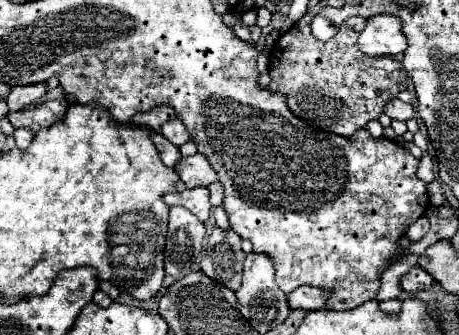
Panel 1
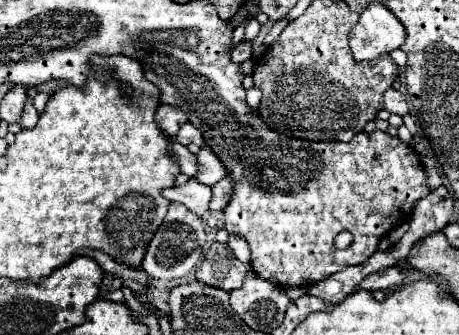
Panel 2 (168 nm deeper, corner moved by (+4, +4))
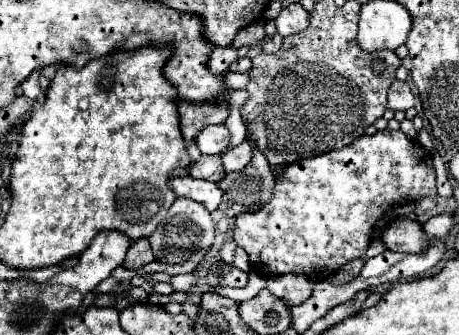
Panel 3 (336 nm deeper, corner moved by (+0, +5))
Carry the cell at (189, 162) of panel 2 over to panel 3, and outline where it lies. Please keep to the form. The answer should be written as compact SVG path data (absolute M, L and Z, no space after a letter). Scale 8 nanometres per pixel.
M202 155L196 163L188 167L188 171L190 171L190 177L208 179L208 181L220 181L226 175L218 155Z

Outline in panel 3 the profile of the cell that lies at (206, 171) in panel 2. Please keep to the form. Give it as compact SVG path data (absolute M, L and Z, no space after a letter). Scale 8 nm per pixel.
M244 141L242 145L238 147L230 147L228 151L220 153L220 159L222 159L222 167L226 173L232 173L232 171L240 171L242 167L248 165L252 157L252 147L248 141Z

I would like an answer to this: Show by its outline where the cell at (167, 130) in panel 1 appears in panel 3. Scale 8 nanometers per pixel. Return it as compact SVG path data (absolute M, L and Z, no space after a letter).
M208 125L200 135L196 137L196 145L204 155L216 155L228 149L230 145L230 133L224 125Z

